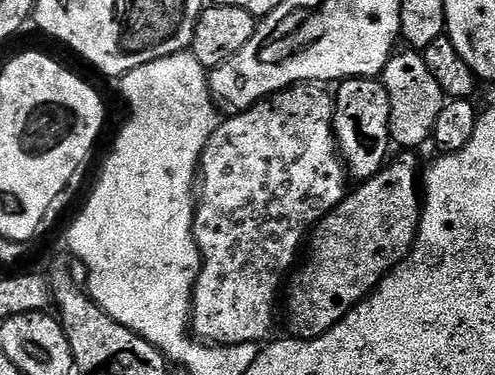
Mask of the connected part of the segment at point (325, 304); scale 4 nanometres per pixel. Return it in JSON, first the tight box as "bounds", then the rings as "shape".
{"bounds":[285,152,421,340],"shape":[[[411,152],[400,153],[400,158],[392,161],[390,164],[383,167],[378,174],[372,176],[372,178],[360,181],[359,186],[350,191],[347,197],[343,199],[340,206],[337,207],[333,212],[329,212],[326,216],[317,223],[314,230],[311,231],[309,235],[309,246],[312,246],[311,255],[307,258],[307,263],[303,267],[300,265],[298,267],[299,275],[295,278],[295,283],[291,286],[291,291],[286,291],[285,302],[287,298],[287,326],[292,335],[297,338],[302,338],[304,340],[309,338],[319,338],[325,332],[329,332],[333,327],[343,319],[344,316],[350,312],[358,302],[362,302],[367,295],[372,294],[374,290],[379,286],[379,281],[387,273],[392,270],[392,268],[400,266],[404,260],[409,256],[409,252],[415,246],[415,237],[419,235],[419,216],[421,213],[421,178],[417,173],[415,175],[415,169],[418,168],[419,162],[414,158],[416,156]]]}

